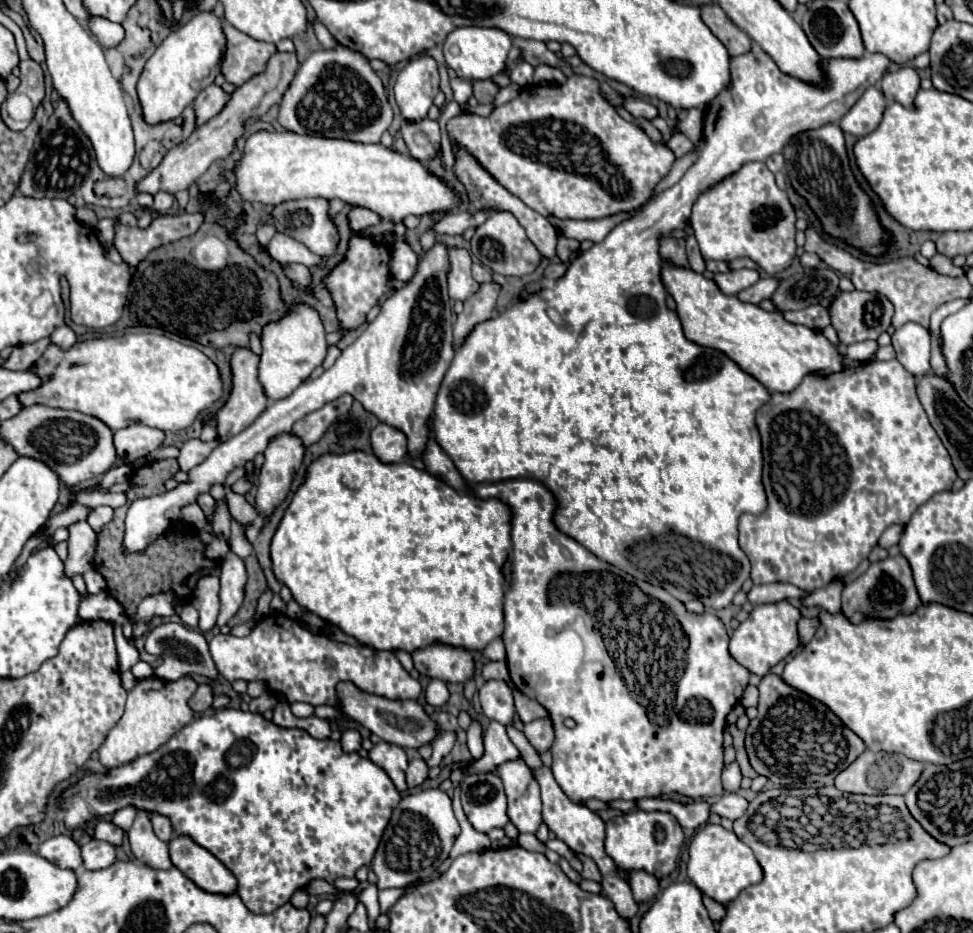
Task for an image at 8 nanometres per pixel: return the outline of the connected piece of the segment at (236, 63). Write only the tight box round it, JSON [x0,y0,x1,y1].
[221,22,277,86]

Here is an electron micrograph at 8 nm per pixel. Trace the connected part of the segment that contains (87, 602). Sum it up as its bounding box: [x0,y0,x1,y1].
[79,592,129,624]

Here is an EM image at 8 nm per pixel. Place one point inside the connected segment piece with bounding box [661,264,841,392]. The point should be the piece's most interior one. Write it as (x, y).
(778, 354)

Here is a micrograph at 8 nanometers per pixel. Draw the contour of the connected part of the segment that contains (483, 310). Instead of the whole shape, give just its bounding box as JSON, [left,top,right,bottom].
[453,282,501,344]

